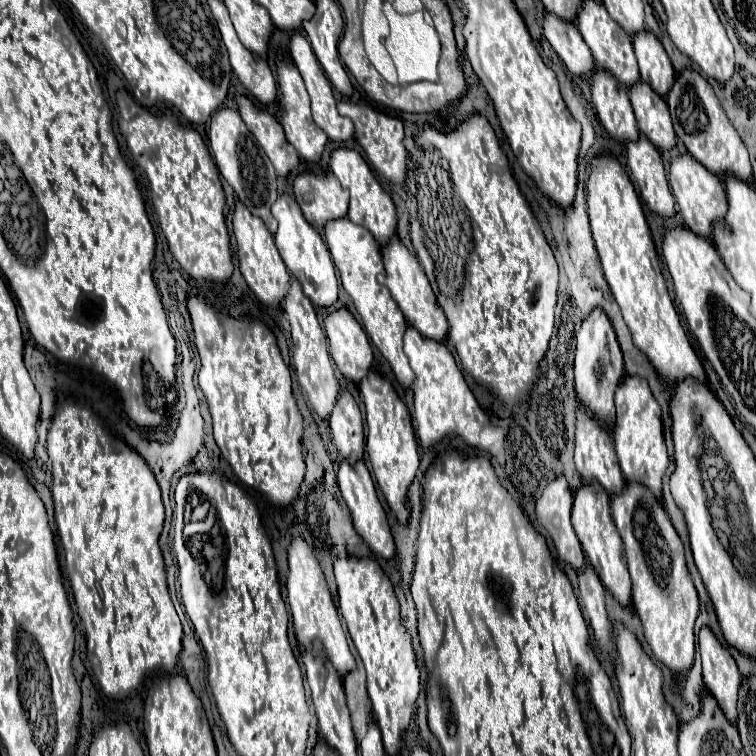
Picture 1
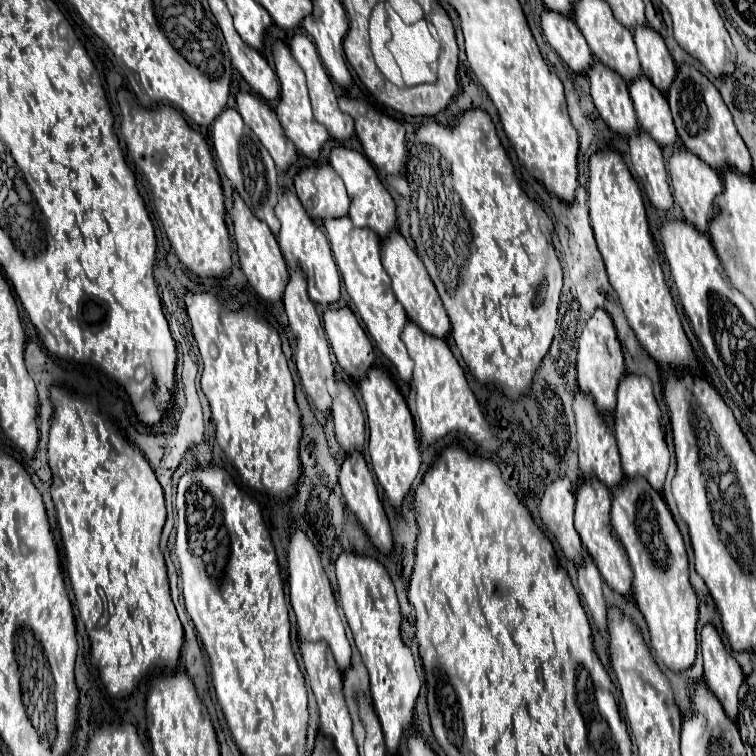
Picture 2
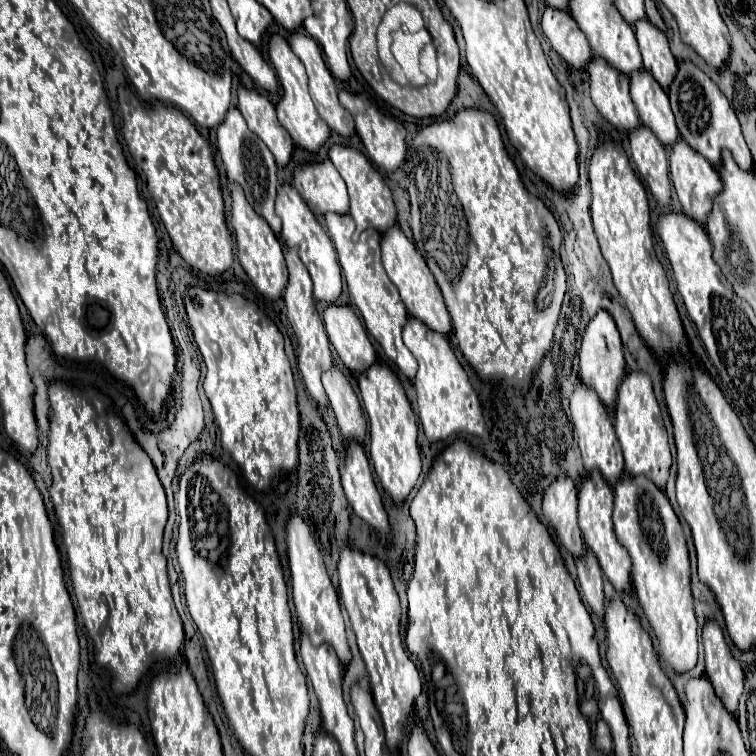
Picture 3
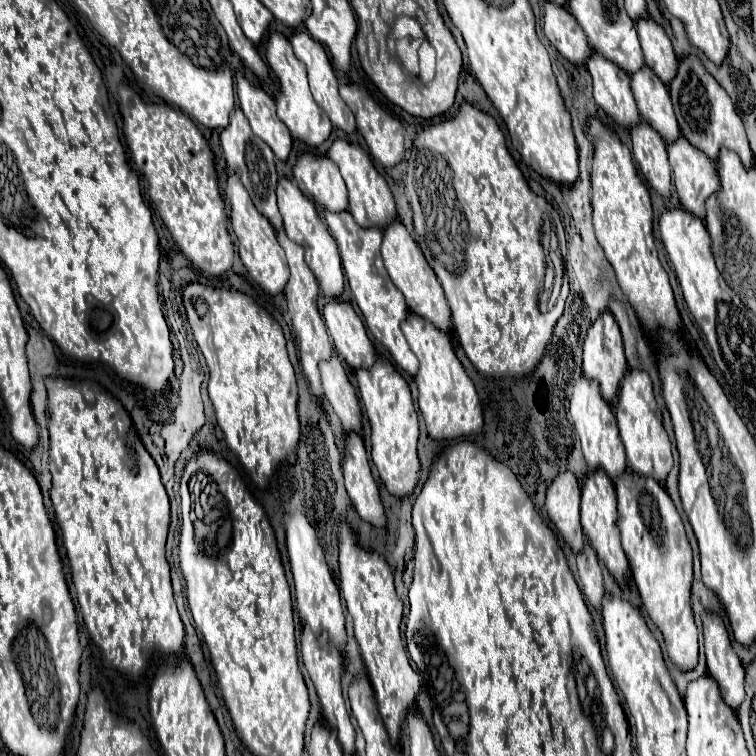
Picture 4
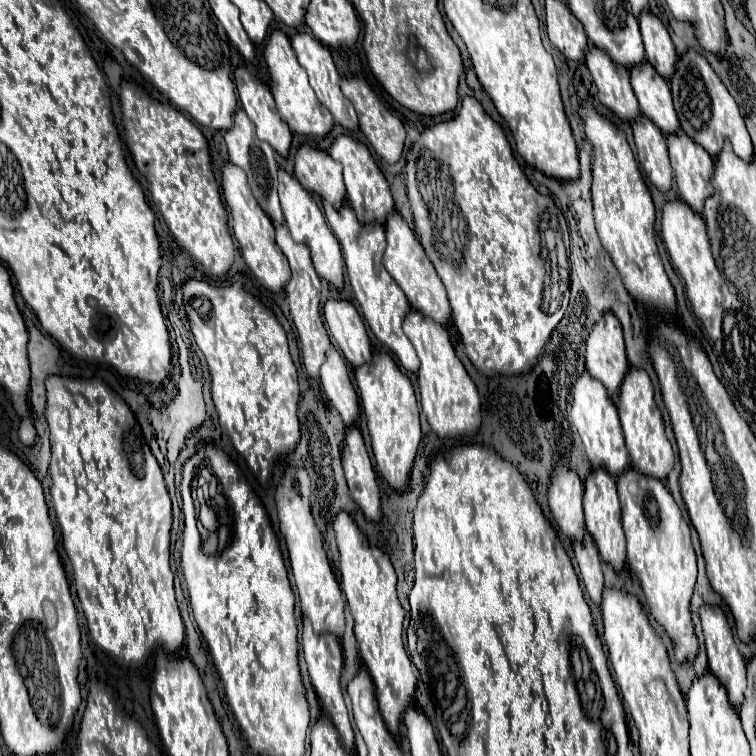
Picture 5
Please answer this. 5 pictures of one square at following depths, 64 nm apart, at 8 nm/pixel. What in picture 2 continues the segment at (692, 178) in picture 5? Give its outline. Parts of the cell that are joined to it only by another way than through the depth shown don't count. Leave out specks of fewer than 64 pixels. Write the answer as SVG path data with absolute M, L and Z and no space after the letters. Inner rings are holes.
M680 148L680 150L672 152L672 156L668 160L668 168L670 168L670 182L672 182L674 198L676 198L676 202L682 208L684 220L706 234L708 232L708 224L710 224L710 220L716 214L714 198L722 192L722 180L718 176L718 172L714 168L710 168L708 164L704 164L698 156L694 156L686 148Z

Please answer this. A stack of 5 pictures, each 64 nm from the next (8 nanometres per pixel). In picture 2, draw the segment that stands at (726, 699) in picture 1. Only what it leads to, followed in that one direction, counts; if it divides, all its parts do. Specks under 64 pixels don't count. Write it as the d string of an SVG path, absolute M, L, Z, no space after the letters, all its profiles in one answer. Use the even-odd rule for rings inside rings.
M706 624L700 630L700 646L704 656L704 680L708 688L716 694L724 712L730 720L738 716L738 688L744 682L742 668L738 662L728 654L722 644L720 634L712 624Z

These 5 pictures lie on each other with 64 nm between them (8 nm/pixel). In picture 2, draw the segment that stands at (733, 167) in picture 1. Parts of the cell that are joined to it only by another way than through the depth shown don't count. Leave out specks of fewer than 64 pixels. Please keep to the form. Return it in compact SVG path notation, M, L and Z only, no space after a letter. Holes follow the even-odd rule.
M688 64L680 66L676 80L672 82L672 86L668 90L668 104L672 108L674 126L678 130L678 136L692 154L696 154L700 160L704 160L714 170L732 168L740 174L750 176L750 172L752 172L750 152L748 152L744 140L740 138L740 134L732 122L732 114L728 112L726 104L720 98L720 92L702 72L698 72L694 66L688 66Z

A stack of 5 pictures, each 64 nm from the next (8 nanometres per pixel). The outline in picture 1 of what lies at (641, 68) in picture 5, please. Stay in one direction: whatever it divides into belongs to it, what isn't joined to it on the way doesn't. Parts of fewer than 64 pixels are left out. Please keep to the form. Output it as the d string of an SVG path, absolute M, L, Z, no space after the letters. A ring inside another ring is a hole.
M636 82L630 90L630 102L636 114L636 122L640 132L658 148L670 150L676 146L676 134L672 128L670 112L666 102L652 92L652 88L644 82Z

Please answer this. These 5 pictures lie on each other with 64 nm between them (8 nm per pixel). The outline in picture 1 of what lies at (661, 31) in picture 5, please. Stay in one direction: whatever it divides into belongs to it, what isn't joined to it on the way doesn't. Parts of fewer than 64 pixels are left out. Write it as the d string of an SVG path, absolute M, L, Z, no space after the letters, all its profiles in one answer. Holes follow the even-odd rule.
M638 32L632 38L632 44L634 44L638 68L640 68L640 78L646 84L650 84L650 88L658 96L664 98L676 78L676 72L670 64L666 50L662 48L660 40L652 32Z

